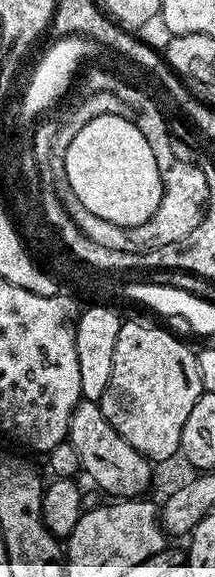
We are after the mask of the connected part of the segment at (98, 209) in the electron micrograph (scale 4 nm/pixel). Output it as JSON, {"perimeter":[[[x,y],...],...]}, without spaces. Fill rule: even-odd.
{"perimeter":[[[113,114],[91,115],[89,122],[72,138],[66,150],[68,188],[86,210],[104,218],[106,222],[129,230],[137,230],[144,222],[148,222],[148,218],[152,218],[152,214],[156,214],[156,206],[160,206],[162,197],[160,170],[156,166],[156,154],[152,154],[148,138],[144,138],[133,119]]]}

